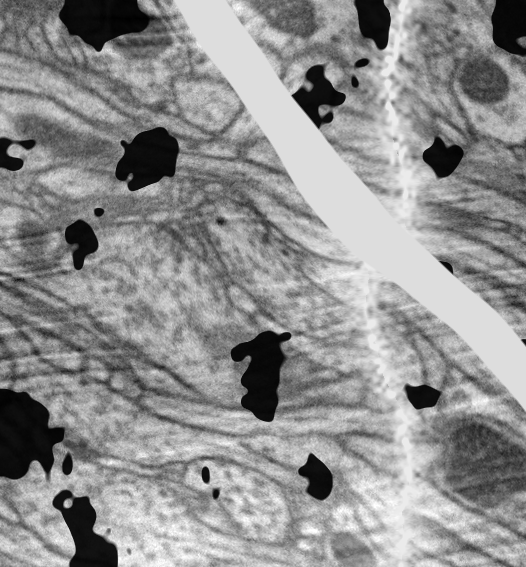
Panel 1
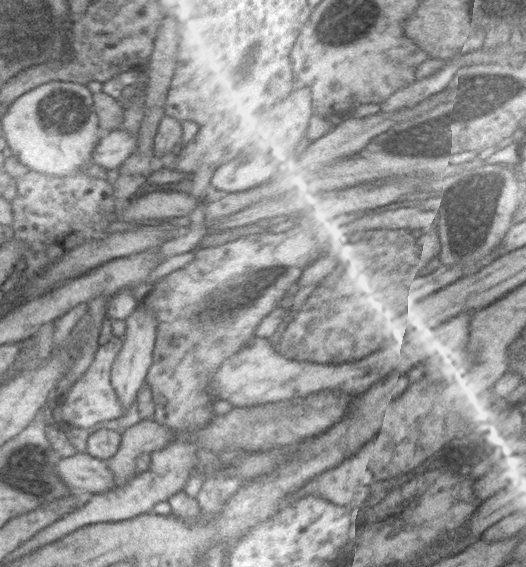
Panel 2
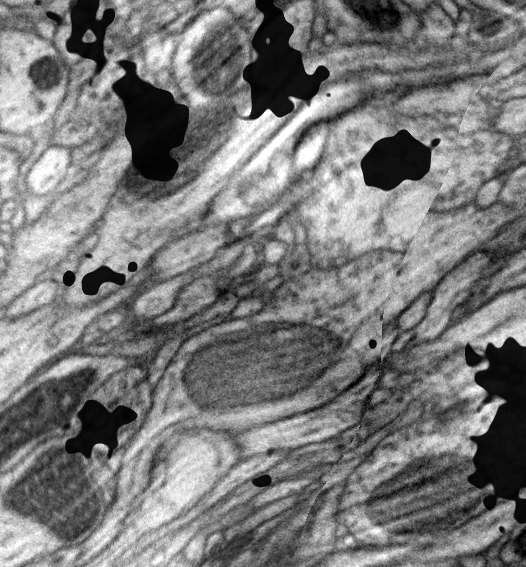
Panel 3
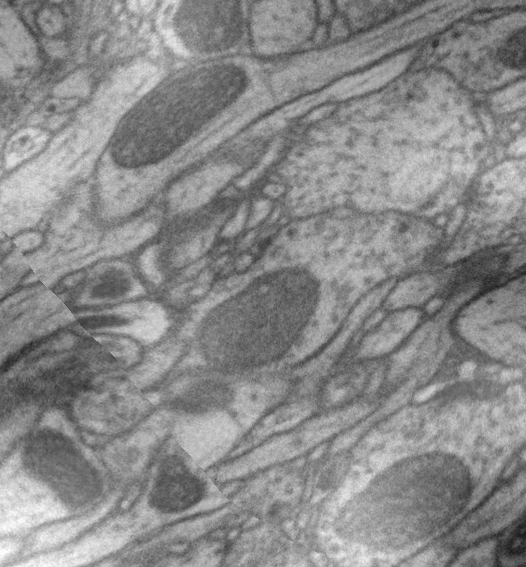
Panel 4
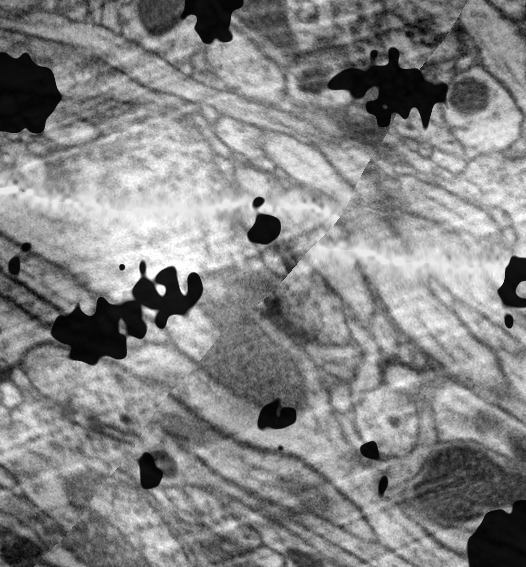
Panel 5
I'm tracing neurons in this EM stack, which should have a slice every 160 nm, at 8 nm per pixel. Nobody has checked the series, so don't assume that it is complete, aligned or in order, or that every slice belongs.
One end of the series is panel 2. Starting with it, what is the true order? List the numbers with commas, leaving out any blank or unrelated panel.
2, 1, 5, 3, 4

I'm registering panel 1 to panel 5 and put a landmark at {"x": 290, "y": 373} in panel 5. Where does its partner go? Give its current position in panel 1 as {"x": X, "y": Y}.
{"x": 303, "y": 353}

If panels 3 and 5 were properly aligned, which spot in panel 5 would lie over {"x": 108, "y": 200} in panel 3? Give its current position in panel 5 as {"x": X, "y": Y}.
{"x": 403, "y": 190}

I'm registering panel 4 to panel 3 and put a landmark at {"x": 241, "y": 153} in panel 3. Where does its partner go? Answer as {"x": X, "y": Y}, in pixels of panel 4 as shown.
{"x": 227, "y": 123}

